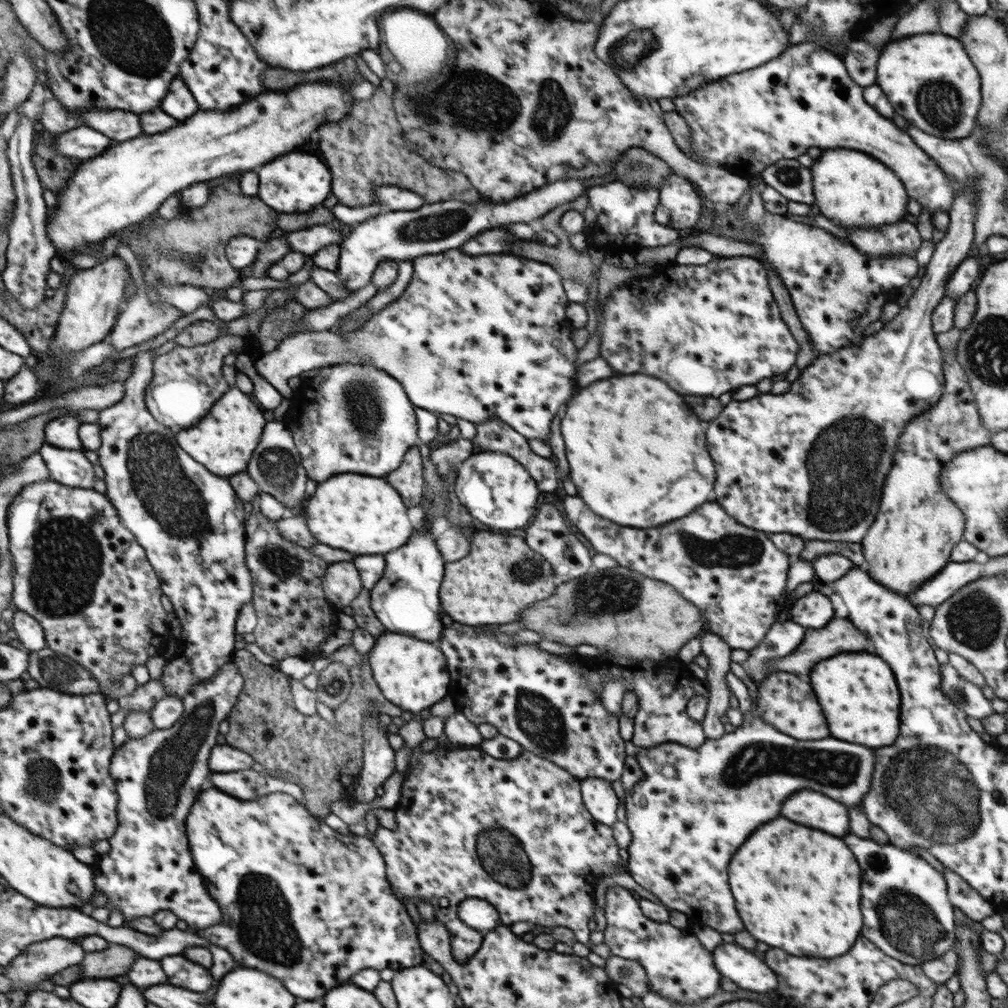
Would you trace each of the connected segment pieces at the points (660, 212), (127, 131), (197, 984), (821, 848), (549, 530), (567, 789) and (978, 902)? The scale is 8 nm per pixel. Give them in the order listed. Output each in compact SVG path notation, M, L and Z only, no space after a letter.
M670 174L659 188L659 206L654 212L657 224L687 232L699 222L702 197L686 178Z
M90 110L82 112L83 124L108 136L114 143L128 141L144 134L141 117L126 110Z
M166 956L160 964L168 976L168 982L174 986L182 986L192 992L206 992L212 986L210 970L184 956Z
M776 818L762 824L728 865L730 890L746 930L794 956L834 958L852 948L862 928L862 870L850 848L832 834Z
M543 503L537 508L523 538L531 549L541 554L551 564L557 585L580 577L593 569L590 550L570 532L567 521L554 504Z
M451 746L447 750L435 749L432 752L422 752L419 747L413 748L412 754L410 754L408 775L402 783L400 799L394 809L398 827L396 830L389 830L378 826L371 838L371 841L382 854L382 858L384 858L387 880L394 896L404 906L406 900L410 900L415 905L420 900L426 900L428 904L432 904L435 918L438 922L442 922L442 926L446 926L450 930L451 954L457 959L457 962L466 962L468 958L474 957L485 934L466 926L458 916L459 904L470 897L480 898L492 904L498 911L502 925L511 926L515 922L526 922L532 926L564 926L574 932L576 941L588 944L590 942L588 922L594 918L594 908L596 908L595 885L604 876L624 873L624 864L627 864L627 859L623 850L616 843L616 839L614 839L612 827L598 822L585 808L585 804L582 802L580 784L581 781L572 776L566 769L560 768L554 762L538 757L537 754L524 749L520 751L518 757L510 760L494 758L483 752L478 746Z
M946 866L943 867L944 878L947 882L948 898L955 908L960 908L968 918L975 922L982 921L986 916L993 914L994 910L992 909L991 903L980 896L980 893L974 890L956 872Z

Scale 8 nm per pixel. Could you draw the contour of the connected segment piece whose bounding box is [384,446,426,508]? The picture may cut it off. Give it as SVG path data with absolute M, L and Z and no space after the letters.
M419 446L409 448L396 470L384 477L394 489L398 490L408 508L424 502L424 459L420 456Z

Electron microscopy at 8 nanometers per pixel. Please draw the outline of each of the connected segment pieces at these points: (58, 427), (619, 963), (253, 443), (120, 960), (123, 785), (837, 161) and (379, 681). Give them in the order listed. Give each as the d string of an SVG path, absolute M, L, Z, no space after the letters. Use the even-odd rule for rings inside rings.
M74 416L54 418L46 424L41 441L63 449L84 450L84 444L80 438L81 424L81 420Z
M612 955L605 960L603 970L611 978L612 982L624 984L632 990L634 995L642 995L650 992L646 970L640 962L628 960Z
M229 387L228 391L210 408L206 418L202 418L196 426L188 430L176 430L177 442L182 442L182 450L188 454L194 454L198 462L206 462L206 466L210 466L214 474L222 474L228 479L228 476L238 474L238 472L244 473L248 469L246 468L249 466L248 460L261 440L264 424L269 418L282 420L289 406L289 397L283 397L282 404L268 415L260 408L252 395L247 395L238 387Z
M110 943L110 950L100 950L86 954L82 960L82 974L80 978L112 978L120 976L130 970L138 954L122 944ZM92 974L92 976L90 976Z
M234 662L224 665L212 680L193 686L192 693L184 696L185 715L168 729L154 729L143 738L127 740L117 749L110 761L110 776L116 784L117 832L108 839L110 851L98 854L94 863L89 864L96 876L97 893L108 898L107 907L116 908L124 915L124 925L130 927L134 918L152 917L161 910L170 910L188 924L189 930L200 931L222 924L225 918L220 905L210 896L204 877L200 875L192 855L186 834L186 816L194 800L200 794L204 780L208 778L208 756L212 746L219 742L218 726L231 714L237 698L244 692L245 678Z
M848 148L823 149L810 170L814 182L815 211L839 227L867 230L904 222L909 200L901 178L872 155Z
M386 630L374 641L368 653L373 679L386 700L403 711L421 713L443 700L449 692L449 669L438 645Z

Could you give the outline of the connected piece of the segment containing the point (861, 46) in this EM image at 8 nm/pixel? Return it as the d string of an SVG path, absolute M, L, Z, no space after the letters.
M854 39L844 55L843 62L847 73L862 88L876 82L876 62L880 58L880 50L880 46L870 46L862 39Z

